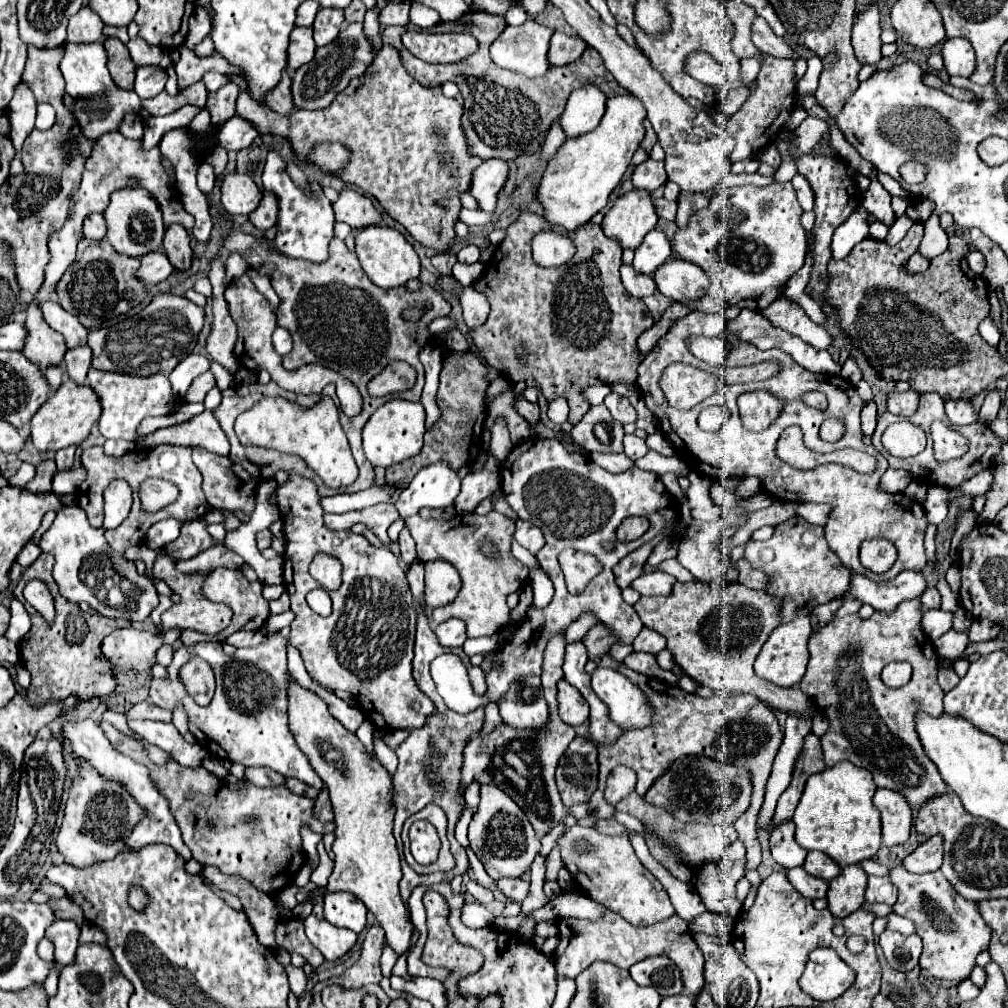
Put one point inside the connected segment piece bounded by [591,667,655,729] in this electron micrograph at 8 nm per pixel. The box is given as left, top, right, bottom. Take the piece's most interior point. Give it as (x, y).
(628, 706)

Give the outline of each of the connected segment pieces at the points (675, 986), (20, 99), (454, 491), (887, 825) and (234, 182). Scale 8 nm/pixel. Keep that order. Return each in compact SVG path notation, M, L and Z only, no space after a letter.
M647 957L629 969L633 981L643 987L655 987L659 993L683 993L683 981L677 965L667 957Z
M25 81L17 83L15 95L7 111L11 119L11 141L16 150L10 165L10 175L17 176L24 172L21 162L23 141L35 129L35 99L33 99L33 93L27 89Z
M437 461L423 467L411 481L411 485L401 493L397 501L397 511L405 519L417 515L419 509L445 509L453 505L459 495L461 479L457 471L449 467L447 461Z
M877 789L873 797L873 805L881 813L881 829L883 829L883 845L893 847L901 845L911 835L911 807L907 799L891 789Z
M229 173L221 181L221 203L231 215L249 215L263 199L263 191L249 175Z

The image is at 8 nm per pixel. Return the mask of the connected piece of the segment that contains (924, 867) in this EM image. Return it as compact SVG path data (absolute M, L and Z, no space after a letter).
M933 837L929 843L919 845L911 855L903 859L903 867L909 873L931 873L941 867L943 861L943 847L941 837Z

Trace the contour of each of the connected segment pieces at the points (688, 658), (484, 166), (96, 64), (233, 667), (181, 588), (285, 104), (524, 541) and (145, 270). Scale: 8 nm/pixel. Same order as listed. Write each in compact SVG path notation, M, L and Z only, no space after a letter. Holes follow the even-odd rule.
M691 581L691 583L675 583L673 591L665 597L641 597L635 605L637 615L641 617L645 627L655 629L663 637L667 637L667 647L673 653L677 665L699 685L707 685L715 691L727 693L753 693L763 703L769 703L775 709L797 711L797 715L815 715L811 709L811 701L801 689L783 689L767 679L761 679L753 671L753 661L761 651L763 643L769 639L771 631L781 625L781 603L777 597L771 597L765 591L753 591L741 583L729 583L727 587L709 587L707 583Z
M487 159L475 171L469 193L477 199L481 211L495 211L497 193L507 179L507 163L503 159Z
M89 43L89 45L65 45L65 57L61 61L61 73L65 77L65 91L75 99L71 107L77 125L81 127L83 137L89 141L97 141L101 135L109 131L117 131L123 117L127 113L137 113L141 109L141 99L135 91L125 91L115 85L107 71L107 51L103 43Z
M279 633L269 634L265 637L265 641L257 647L249 647L249 649L237 649L233 655L225 655L223 647L219 642L199 642L197 647L179 647L173 655L171 665L167 667L167 679L153 679L151 681L151 703L163 709L173 711L175 705L183 705L185 713L187 713L187 721L189 721L189 731L195 735L197 743L201 747L205 747L205 751L213 757L219 759L229 759L235 763L243 763L245 767L271 767L273 771L281 773L283 777L293 777L299 779L311 787L315 787L317 791L323 789L321 779L317 777L317 773L313 771L313 767L309 765L307 757L303 755L303 751L297 747L293 733L289 731L287 725L287 699L289 699L289 671L287 671L287 643L289 637L283 637ZM193 655L199 655L201 659L209 661L213 671L215 671L215 679L217 679L217 689L215 689L215 697L211 701L209 707L197 707L193 703L193 699L189 699L189 695L185 695L185 689L179 683L179 669L181 665L185 665Z
M163 549L159 551L159 555L157 555L155 563L153 563L153 577L165 581L165 583L181 597L181 601L179 601L178 604L173 604L171 609L168 609L161 615L163 627L165 627L165 629L171 629L171 627L195 629L195 631L199 631L199 633L209 633L209 635L215 635L215 633L223 631L223 629L229 625L233 611L231 611L227 605L223 605L223 603L213 603L213 601L209 601L209 599L203 595L201 587L203 587L207 575L209 575L211 571L179 573L179 571L175 569L175 563L177 563L177 561L175 561L173 557L169 557L169 553L163 551Z
M283 71L281 81L271 91L265 93L265 105L281 115L287 115L295 107L291 95L289 95L289 83L291 83L291 77L287 71Z
M517 521L517 529L515 529L515 541L519 545L523 545L525 549L529 549L533 555L537 555L537 551L543 549L545 545L545 537L541 533L539 527L535 527L531 521Z
M153 251L145 257L141 257L141 265L139 265L135 277L145 287L151 287L151 285L157 285L157 283L165 281L171 273L173 273L173 267L171 267L169 259L165 259L165 253Z

